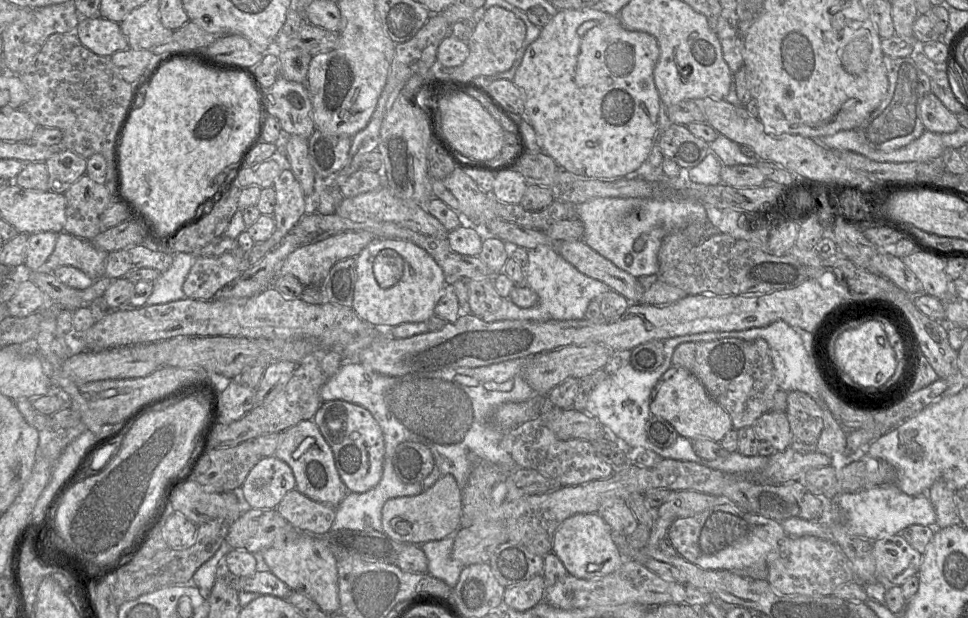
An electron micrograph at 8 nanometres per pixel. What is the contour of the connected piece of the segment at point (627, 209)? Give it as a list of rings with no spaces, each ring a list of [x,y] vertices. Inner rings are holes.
[[[602,197],[575,205],[575,217],[584,224],[582,241],[620,269],[636,277],[646,290],[656,283],[659,273],[658,252],[663,239],[692,222],[707,222],[704,205],[695,199],[661,197],[653,199]],[[647,235],[644,249],[636,252],[634,242]]]

